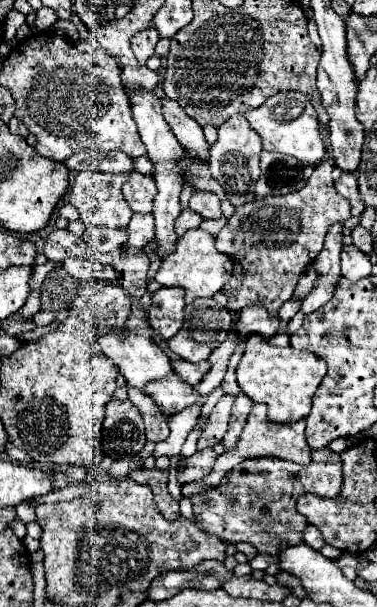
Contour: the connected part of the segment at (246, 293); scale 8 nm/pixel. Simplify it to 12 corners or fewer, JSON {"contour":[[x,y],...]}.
{"contour":[[323,159],[303,189],[237,207],[215,237],[229,311],[275,317],[351,217]]}

